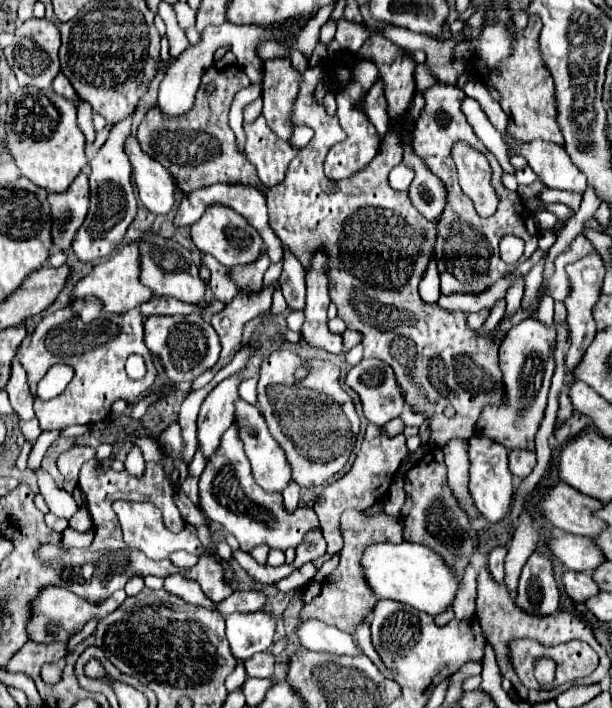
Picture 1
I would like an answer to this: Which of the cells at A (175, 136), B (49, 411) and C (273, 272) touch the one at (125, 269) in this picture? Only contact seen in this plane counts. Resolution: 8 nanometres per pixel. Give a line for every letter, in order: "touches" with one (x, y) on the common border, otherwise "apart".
A: apart
B: touches (102, 309)
C: apart

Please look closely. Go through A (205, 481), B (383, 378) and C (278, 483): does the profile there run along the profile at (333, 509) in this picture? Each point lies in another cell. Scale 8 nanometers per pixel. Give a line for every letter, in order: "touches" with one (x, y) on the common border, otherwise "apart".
A: touches (316, 515)
B: touches (375, 424)
C: apart

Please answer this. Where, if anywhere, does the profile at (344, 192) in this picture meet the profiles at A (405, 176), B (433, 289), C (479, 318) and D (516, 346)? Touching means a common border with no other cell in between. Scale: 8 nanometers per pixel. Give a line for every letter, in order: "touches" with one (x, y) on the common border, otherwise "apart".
A: touches (389, 183)
B: touches (419, 282)
C: touches (469, 326)
D: touches (501, 371)

